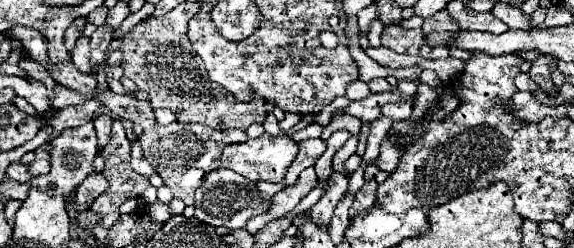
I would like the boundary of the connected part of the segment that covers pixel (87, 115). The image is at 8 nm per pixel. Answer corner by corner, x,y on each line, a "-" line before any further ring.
87,99
87,103
81,103
81,105
75,105
75,107
65,107
57,113
53,113
53,117
47,121
47,125
53,127
53,135
49,139
59,135
63,129
79,127
79,125
89,123
95,117
97,107
101,107
99,100

